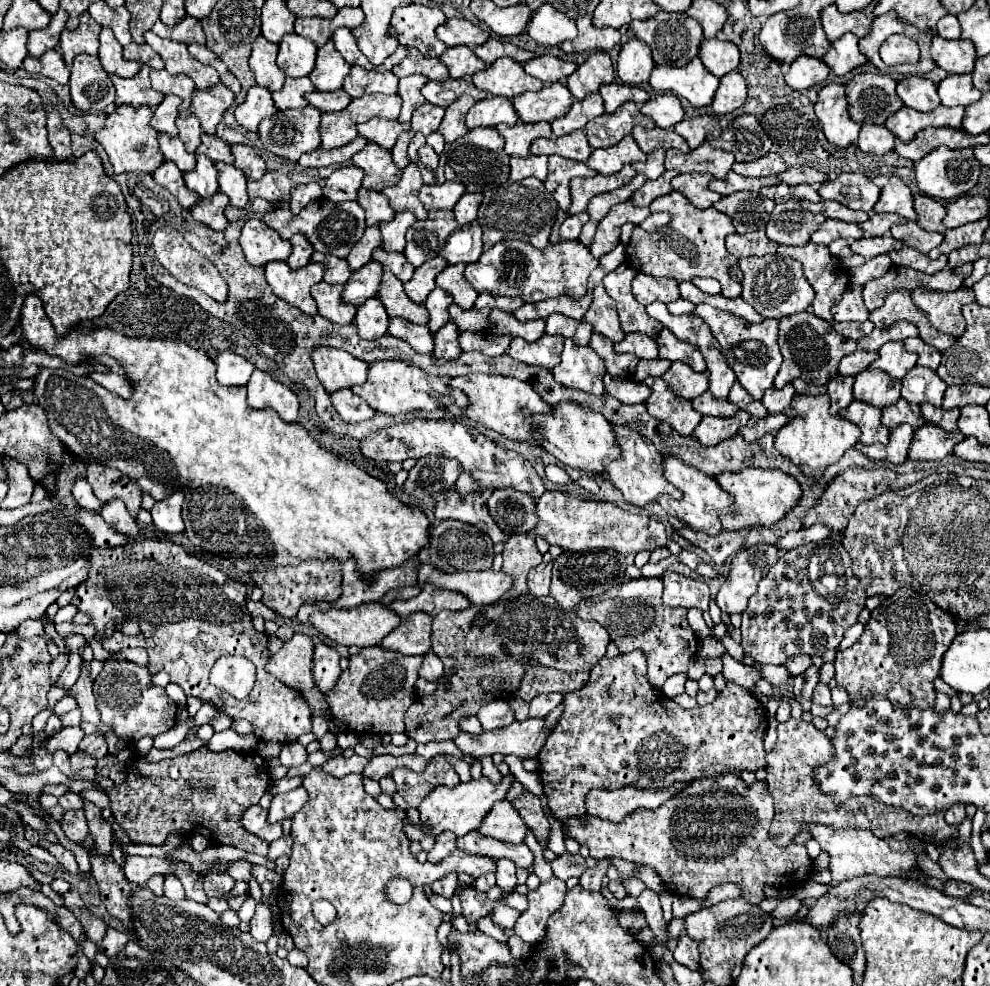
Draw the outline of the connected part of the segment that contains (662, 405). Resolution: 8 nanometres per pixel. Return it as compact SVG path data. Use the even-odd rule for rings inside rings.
M645 378L645 384L651 388L651 396L645 402L649 414L661 422L667 422L681 436L689 436L695 426L701 422L701 414L697 414L689 400L677 398L665 384L663 378Z

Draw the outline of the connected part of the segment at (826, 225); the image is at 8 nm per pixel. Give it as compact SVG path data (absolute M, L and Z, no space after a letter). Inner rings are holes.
M825 220L815 234L811 234L813 244L831 244L837 238L847 238L847 240L857 240L863 238L863 230L857 224L845 224L839 220Z

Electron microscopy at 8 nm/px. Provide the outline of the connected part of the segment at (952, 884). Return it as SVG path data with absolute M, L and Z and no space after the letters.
M947 878L947 882L943 882L943 890L945 890L945 894L949 894L949 896L965 898L967 894L973 892L973 886L971 886L971 884L965 884L965 882L959 882L959 880Z

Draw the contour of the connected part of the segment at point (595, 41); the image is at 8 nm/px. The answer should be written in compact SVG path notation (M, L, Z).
M585 14L577 20L577 38L561 44L559 48L567 54L583 54L597 50L611 50L619 44L619 30L615 28L595 28L591 24L591 14Z

